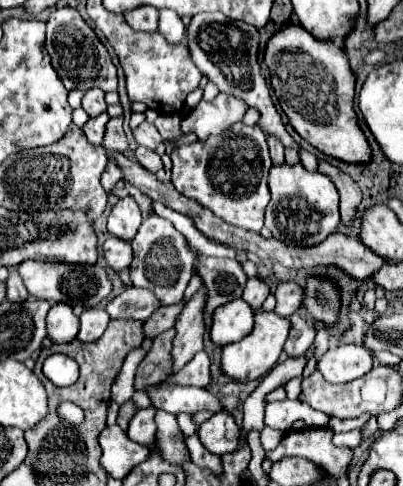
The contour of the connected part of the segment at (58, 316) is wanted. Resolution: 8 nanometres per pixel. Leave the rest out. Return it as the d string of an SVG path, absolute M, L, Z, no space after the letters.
M59 302L47 314L47 338L53 344L73 342L79 332L79 318L73 314L73 308Z

